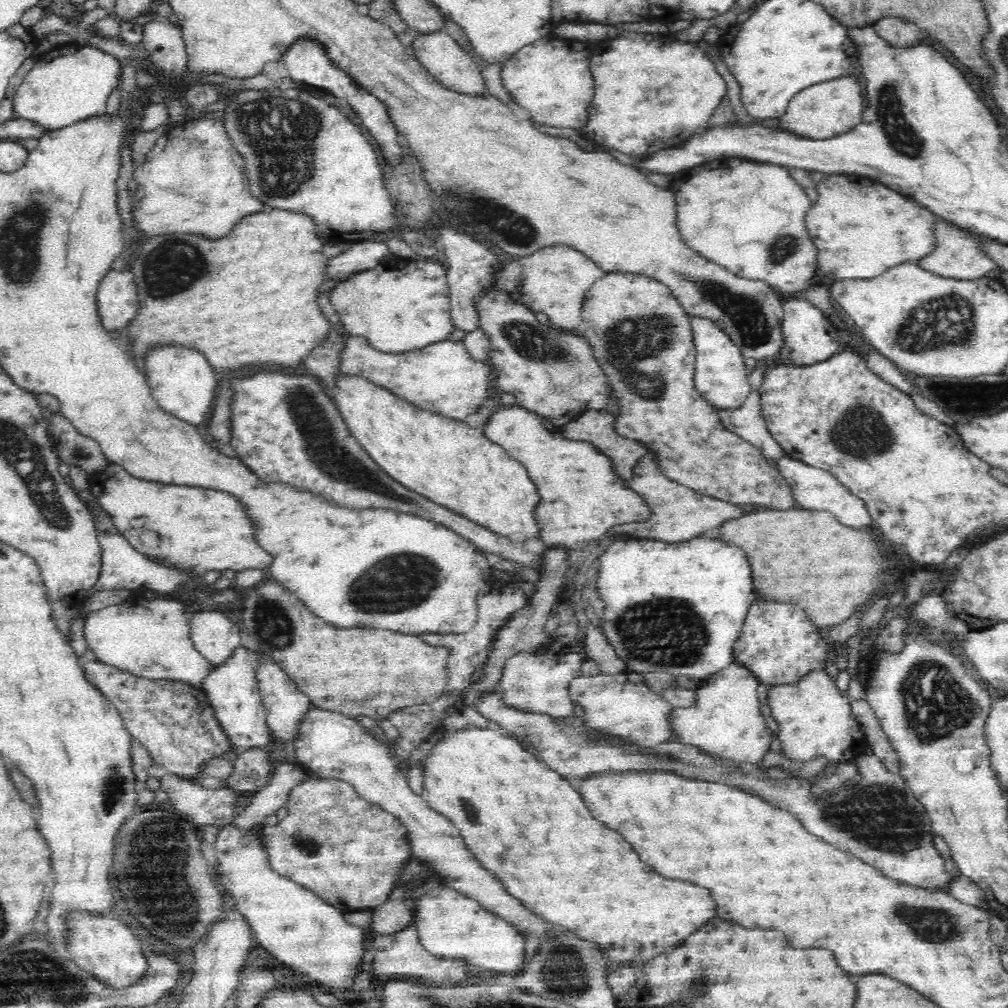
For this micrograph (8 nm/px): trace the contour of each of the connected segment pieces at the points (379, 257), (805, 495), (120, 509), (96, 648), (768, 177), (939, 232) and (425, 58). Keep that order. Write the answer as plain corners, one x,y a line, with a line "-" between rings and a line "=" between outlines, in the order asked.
366,240
353,242
348,250
328,261
326,288
330,286
330,278
334,276
345,279
349,275
376,268
380,263
392,258
396,259
384,242
=
784,455
776,461
775,466
781,472
781,476
784,477
791,486
796,508
806,509
807,511
831,512
843,525
850,528
866,528
872,524
873,520
871,519
870,511
866,508
866,503
855,494
852,494
852,491
844,487
843,484
828,471
811,467
809,464
793,459
788,455
=
116,463
90,475
89,489
110,515
114,526
142,554
192,568
196,574
204,570
244,568
260,568
266,572
270,566
270,554
258,548
257,542
254,544
254,528
250,528
250,520
246,520
247,511
242,512
242,504
228,492
142,480
=
140,598
140,600
128,600
128,602
114,604
98,611
88,611
85,616
83,634
87,647
95,652
100,662
152,680
160,680
160,678
184,680
196,689
202,690
203,680
212,670
206,657
194,648
189,621
189,615
184,610
184,606
176,600
142,600
=
724,157
688,171
670,188
676,188
676,222
679,234
692,251
710,258
710,262
728,268
742,279
759,280
775,288
782,297
803,294
810,286
826,280
818,264
818,249
807,231
806,217
812,201
796,179
789,173
789,167
748,159
=
940,219
940,222
936,222
933,229
936,238
935,249
919,261
919,266
924,271
958,280
976,280
985,277
988,272
998,268
1003,271
1003,268
998,263
991,260
987,252
983,250
983,247
979,246
979,240
990,238
962,229
943,219
=
426,33
415,37
411,52
423,64
423,67
446,88
453,89
454,92
469,93
472,96
491,95
488,78
482,76
481,73
481,64
474,60
449,33

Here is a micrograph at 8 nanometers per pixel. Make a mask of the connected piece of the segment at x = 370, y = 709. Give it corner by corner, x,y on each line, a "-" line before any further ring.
264,582
264,584
258,584
256,588
248,588
248,598
244,600
244,626
248,628
252,639
256,640
256,646
262,652
270,655
283,671
296,683
298,690
302,694
306,694
310,700
312,700
313,706
318,706
327,711
339,712
340,714
346,715
350,718
356,716
369,716
374,720
379,721
382,718
386,718
390,712
397,711
398,709
414,706
416,704
430,704
434,702
439,696
442,696
444,689
446,688
449,676
447,671
447,660
449,659
450,651
446,647
437,647
423,641
420,636
407,635
394,631
384,631
375,628
334,628
330,624
326,624
324,620
320,620
318,616
314,616
296,596
293,592
285,589
281,585
274,582

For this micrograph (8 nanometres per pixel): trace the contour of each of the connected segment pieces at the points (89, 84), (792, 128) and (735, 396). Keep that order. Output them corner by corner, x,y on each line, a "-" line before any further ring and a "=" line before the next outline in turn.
74,42
54,46
45,56
36,58
34,66
16,90
12,98
14,119
28,119
55,131
104,115
110,92
121,84
123,70
120,63
112,54
94,46
80,46
=
838,78
824,84
814,84
804,92
796,94
777,121
775,126
790,131
791,134
804,136
812,140
824,140
850,132
858,126
864,110
862,84
856,78
=
692,317
695,346
695,378
696,390
702,394
704,400
716,409
738,408
751,391
749,374
744,365
741,350
732,343
730,337
720,327
703,317

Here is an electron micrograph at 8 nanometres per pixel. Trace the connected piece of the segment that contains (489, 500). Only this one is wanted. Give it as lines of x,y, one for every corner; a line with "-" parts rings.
342,372
336,375
328,393
337,404
337,409
341,412
351,435
392,479
418,492
424,498
481,524
496,535
521,540
537,538
538,525
533,512
536,511
540,499
536,483
530,479
528,471
518,460
514,460
504,449
487,440
482,428
472,428
466,421
448,419
433,411
424,411
423,408
399,398
392,391
376,386
370,380
355,375
344,375

